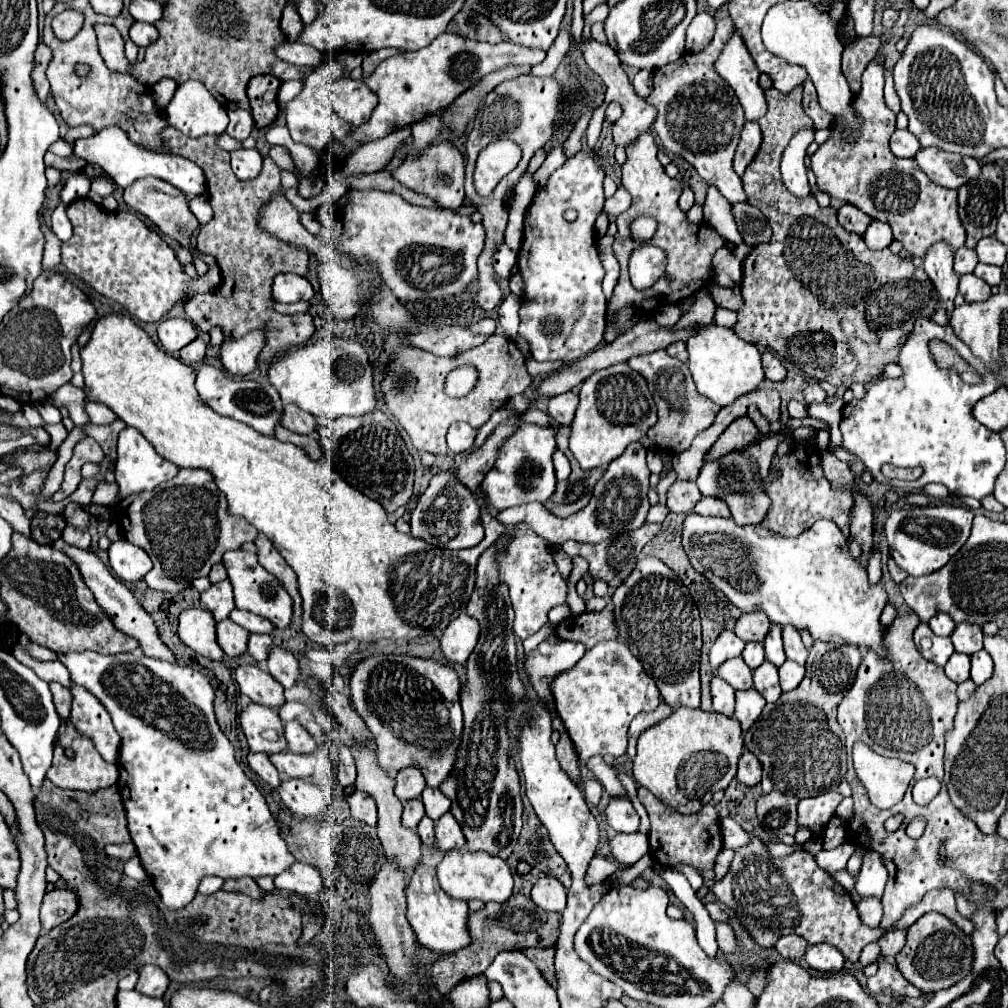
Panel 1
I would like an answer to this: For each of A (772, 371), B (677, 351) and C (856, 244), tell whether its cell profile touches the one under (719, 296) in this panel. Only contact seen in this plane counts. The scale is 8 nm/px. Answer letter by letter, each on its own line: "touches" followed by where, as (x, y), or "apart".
A: apart
B: apart
C: touches (742, 298)

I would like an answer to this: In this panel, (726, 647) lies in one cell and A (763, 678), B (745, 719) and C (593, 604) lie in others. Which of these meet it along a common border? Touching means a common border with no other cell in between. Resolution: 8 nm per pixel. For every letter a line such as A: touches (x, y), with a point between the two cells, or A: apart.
A: apart
B: apart
C: apart

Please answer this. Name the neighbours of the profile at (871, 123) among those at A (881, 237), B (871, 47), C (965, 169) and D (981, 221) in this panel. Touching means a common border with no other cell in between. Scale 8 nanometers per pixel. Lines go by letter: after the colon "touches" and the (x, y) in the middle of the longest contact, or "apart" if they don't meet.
A: touches (888, 226)
B: touches (863, 73)
C: touches (931, 179)
D: touches (959, 217)

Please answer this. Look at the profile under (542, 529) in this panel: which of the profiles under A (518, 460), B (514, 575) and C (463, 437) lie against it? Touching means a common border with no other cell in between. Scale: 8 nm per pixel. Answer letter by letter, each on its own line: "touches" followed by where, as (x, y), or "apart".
A: touches (523, 504)
B: touches (535, 532)
C: apart

